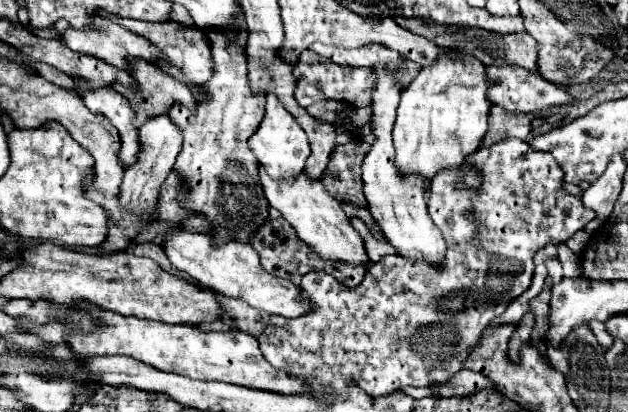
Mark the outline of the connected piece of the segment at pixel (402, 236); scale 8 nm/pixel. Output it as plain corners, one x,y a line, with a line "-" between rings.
376,67
378,73
378,83
374,89
374,135
376,141
366,155
362,163
362,181
364,181
364,195
368,201
368,211
380,225
382,233
386,235
386,241
396,249
396,255
418,263
424,261
436,269
444,265
444,255
446,255
446,243
440,233
440,229
434,225
434,221
428,215
428,205
426,205
426,191
424,191
424,181
416,175
410,177
400,177
398,169
394,167
394,145
392,145
392,125
396,117
396,107
400,99
400,85
392,79
392,73
396,71
394,67

